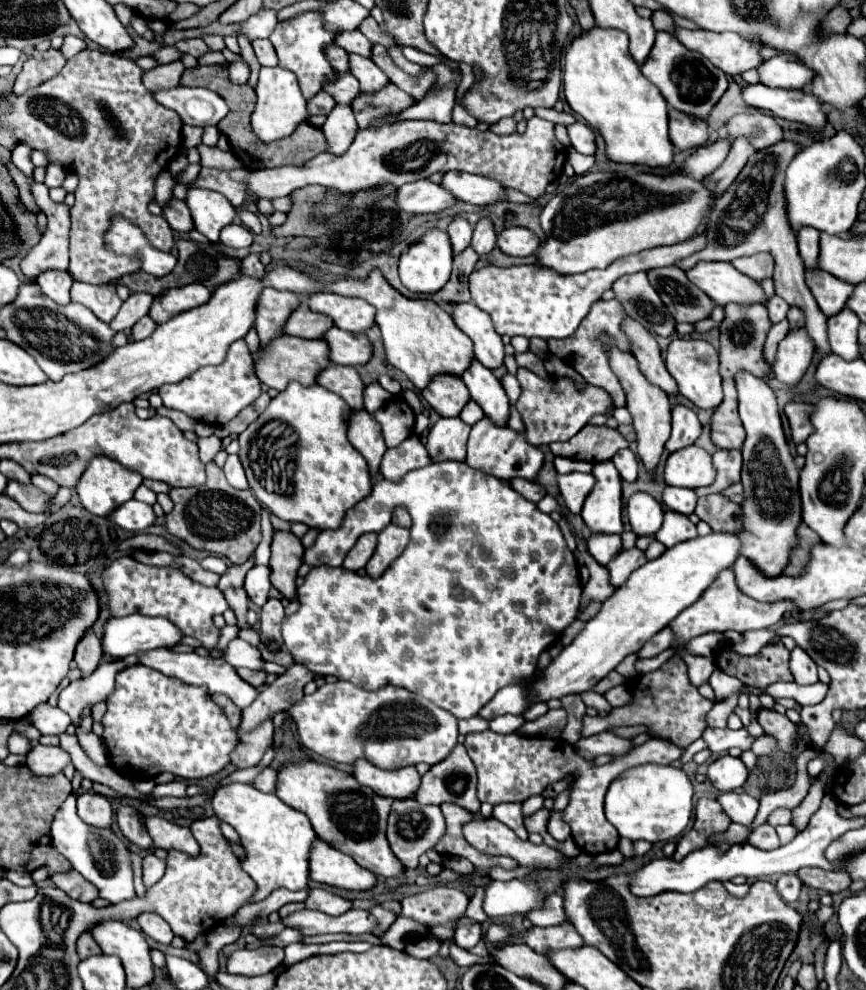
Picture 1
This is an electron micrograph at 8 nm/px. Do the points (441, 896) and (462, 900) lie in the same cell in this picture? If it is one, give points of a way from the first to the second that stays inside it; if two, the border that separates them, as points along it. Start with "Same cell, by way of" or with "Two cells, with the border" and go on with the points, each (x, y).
Same cell, by way of (452, 901)

